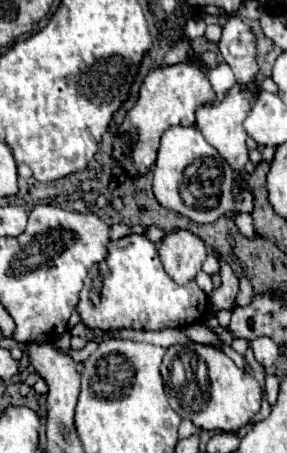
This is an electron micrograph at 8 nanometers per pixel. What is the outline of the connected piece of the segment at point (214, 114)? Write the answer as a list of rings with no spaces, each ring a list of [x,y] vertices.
[[[238,85],[226,95],[226,99],[220,105],[204,105],[196,113],[196,127],[202,131],[206,141],[218,149],[218,153],[230,163],[230,167],[238,173],[244,173],[244,165],[248,163],[248,149],[246,149],[246,131],[242,127],[248,111],[252,109],[252,95],[244,93]]]

